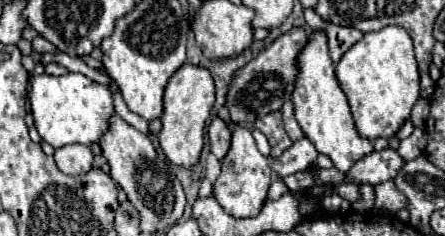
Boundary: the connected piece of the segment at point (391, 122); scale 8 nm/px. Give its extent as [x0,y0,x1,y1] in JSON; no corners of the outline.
[335,26,419,140]

